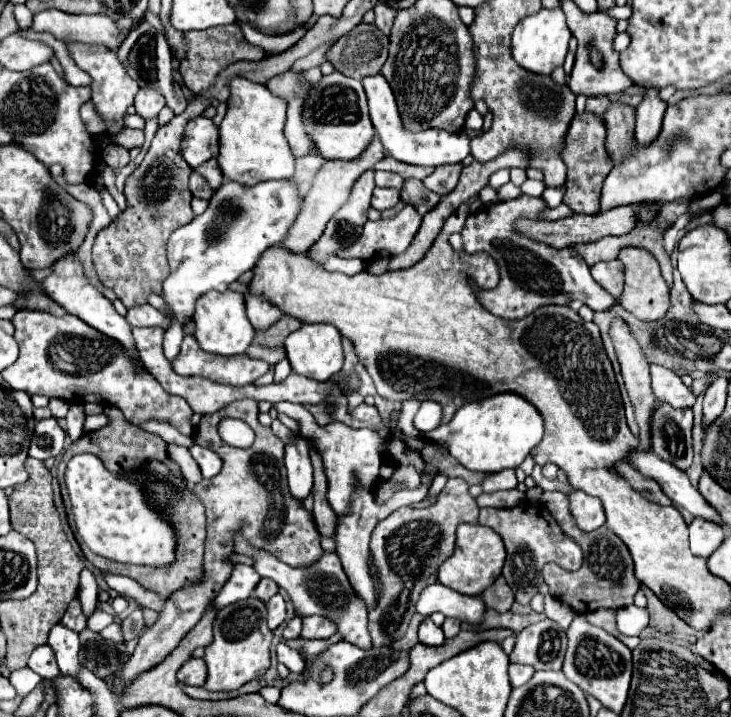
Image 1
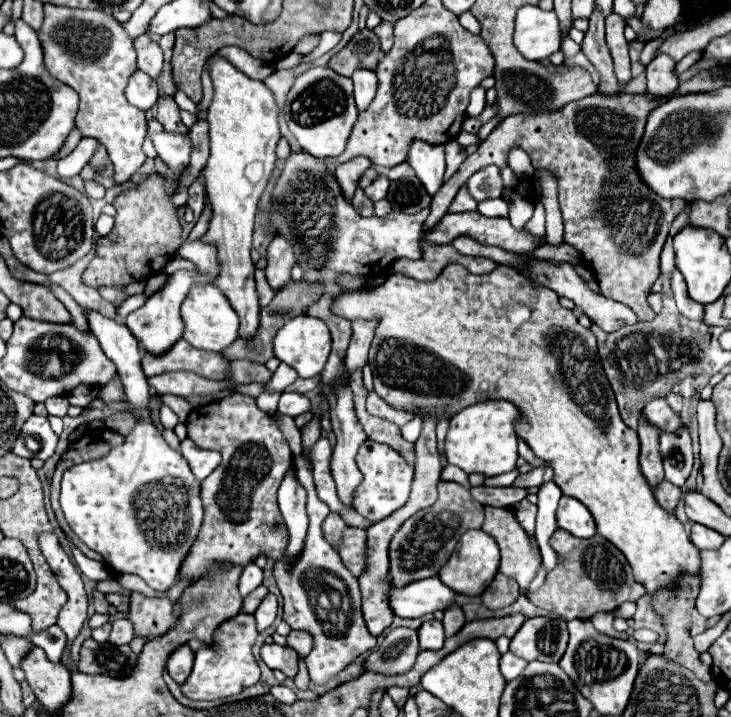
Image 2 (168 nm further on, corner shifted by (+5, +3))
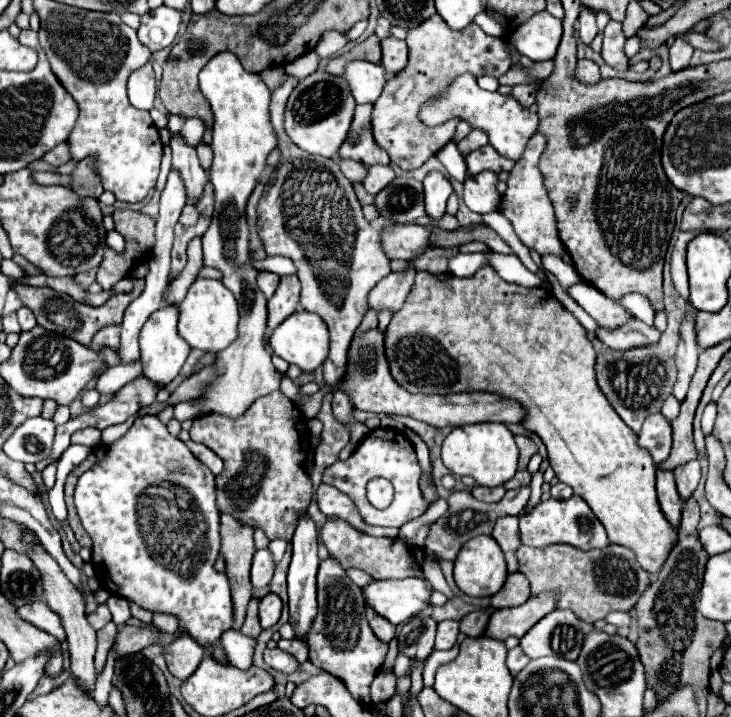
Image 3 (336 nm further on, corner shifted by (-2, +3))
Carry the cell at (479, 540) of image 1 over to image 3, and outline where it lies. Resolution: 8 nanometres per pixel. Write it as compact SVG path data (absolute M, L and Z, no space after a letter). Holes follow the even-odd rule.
M491 536L471 538L455 560L455 584L469 596L493 596L507 578L507 564Z

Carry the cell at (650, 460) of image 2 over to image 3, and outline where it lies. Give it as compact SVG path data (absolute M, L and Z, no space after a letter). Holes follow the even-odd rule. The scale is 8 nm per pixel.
M657 466L657 498L661 504L663 514L667 516L667 520L671 522L673 528L677 528L679 524L679 512L681 512L681 498L675 486L675 478L671 470L663 470Z

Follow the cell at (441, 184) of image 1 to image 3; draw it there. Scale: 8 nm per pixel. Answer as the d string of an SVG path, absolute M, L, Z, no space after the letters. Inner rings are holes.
M485 144L485 146L469 152L465 156L465 164L467 164L469 174L479 174L483 170L493 170L493 172L511 170L515 162L507 160L505 156L499 156L499 152L495 152L495 148L491 144Z

